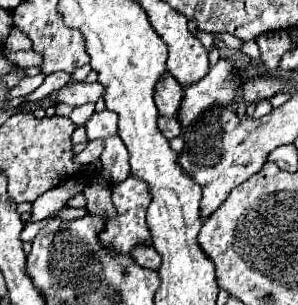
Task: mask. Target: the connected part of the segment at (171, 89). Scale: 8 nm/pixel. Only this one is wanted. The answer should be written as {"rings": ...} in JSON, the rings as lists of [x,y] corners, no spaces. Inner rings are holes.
{"rings":[[[167,74],[167,78],[159,82],[159,90],[155,90],[155,104],[159,108],[159,114],[165,118],[177,118],[181,100],[183,100],[181,84],[171,74]]]}

